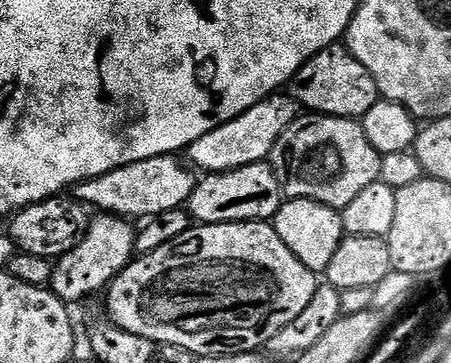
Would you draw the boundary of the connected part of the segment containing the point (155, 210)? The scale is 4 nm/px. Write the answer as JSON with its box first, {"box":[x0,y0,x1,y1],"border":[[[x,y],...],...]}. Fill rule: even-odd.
{"box":[75,155,198,221],"border":[[[159,155],[146,161],[134,161],[105,175],[87,179],[85,183],[76,184],[75,198],[89,208],[97,207],[97,212],[111,213],[129,221],[143,220],[167,210],[178,210],[187,204],[198,182],[197,172],[178,160],[176,155]]]}

